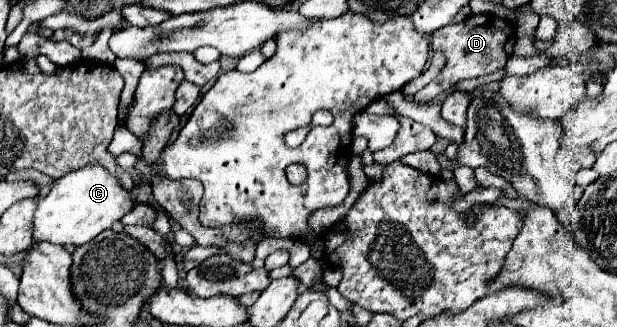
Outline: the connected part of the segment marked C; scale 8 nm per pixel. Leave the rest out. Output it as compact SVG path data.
M99 163L79 167L69 175L55 179L49 195L39 201L35 211L35 241L51 241L57 245L83 245L99 235L103 229L111 229L125 213L133 209L133 193L125 189L113 173Z

